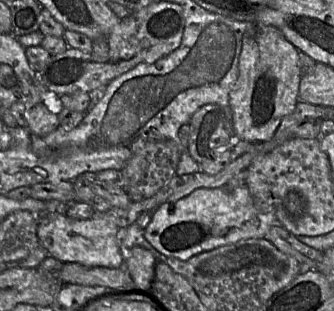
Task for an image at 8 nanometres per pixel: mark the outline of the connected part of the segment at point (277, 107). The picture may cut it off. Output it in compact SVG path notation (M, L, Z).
M273 26L258 27L252 36L244 37L238 64L238 77L230 91L230 107L233 113L235 139L251 143L269 141L275 135L282 120L291 114L299 100L301 71L299 50Z

